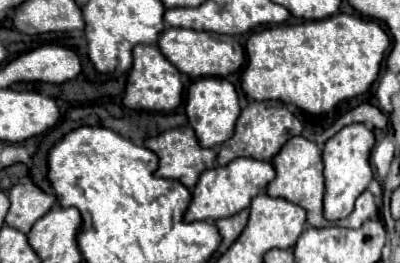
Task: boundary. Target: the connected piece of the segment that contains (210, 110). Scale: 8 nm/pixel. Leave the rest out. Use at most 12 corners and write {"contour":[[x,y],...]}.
{"contour":[[201,77],[185,114],[203,148],[229,140],[239,118],[235,86]]}

